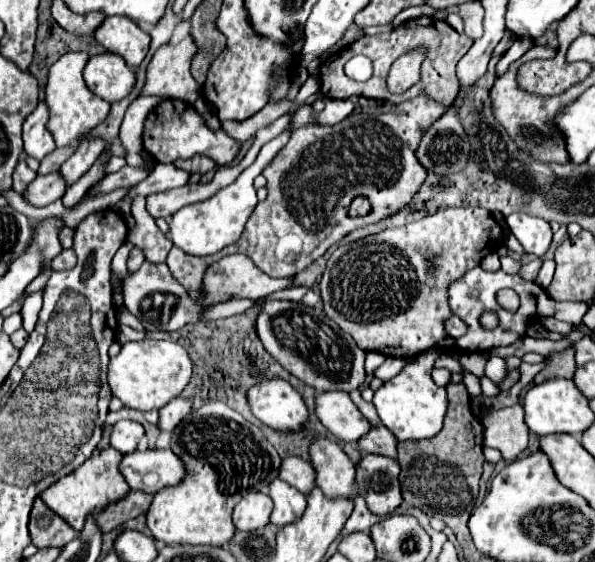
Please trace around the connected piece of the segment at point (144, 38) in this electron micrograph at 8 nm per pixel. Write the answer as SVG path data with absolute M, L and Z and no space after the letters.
M106 17L100 27L94 31L96 41L110 53L124 57L124 61L136 69L148 53L150 35L144 33L132 19L128 17Z

